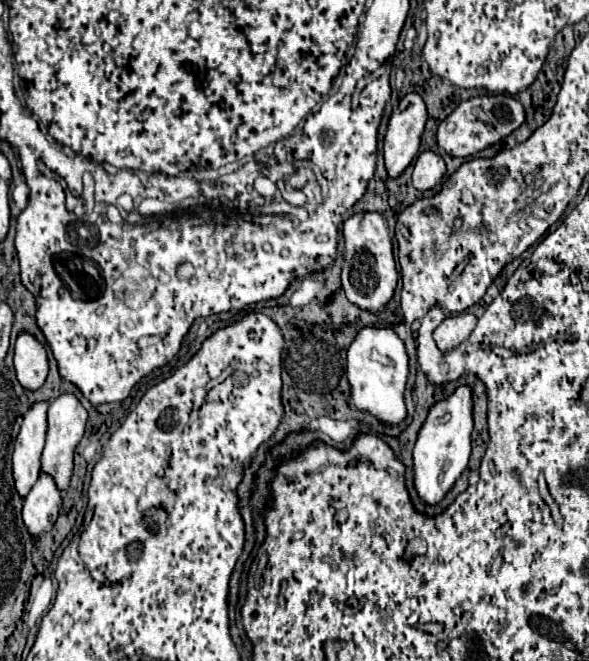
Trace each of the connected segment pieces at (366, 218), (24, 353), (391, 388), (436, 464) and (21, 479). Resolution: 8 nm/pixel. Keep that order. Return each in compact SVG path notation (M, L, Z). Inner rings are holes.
M358 212L344 222L344 266L342 266L342 288L346 298L356 306L378 312L392 298L398 284L396 262L392 254L392 240L388 234L386 220L380 212Z
M20 334L16 340L14 368L18 382L26 390L36 392L44 386L44 380L48 376L48 356L44 352L44 346L30 334Z
M364 326L348 348L348 382L352 386L350 404L370 412L388 424L398 424L406 416L404 386L408 380L408 354L404 342L392 328Z
M460 384L450 396L438 400L418 432L414 444L414 486L426 504L436 504L454 486L458 476L466 470L470 458L470 434L474 428L474 400L472 388Z
M38 402L28 410L14 444L12 454L14 486L22 498L26 498L32 484L40 476L40 456L46 436L46 410L48 402Z

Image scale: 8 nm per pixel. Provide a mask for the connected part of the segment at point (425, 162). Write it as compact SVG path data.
M424 150L414 164L412 184L414 184L416 190L430 190L442 180L444 174L446 174L444 160L438 154Z

